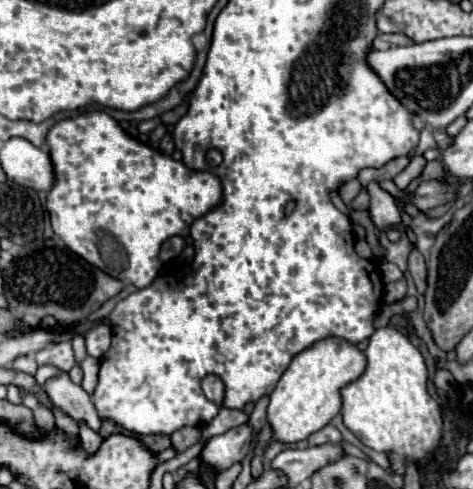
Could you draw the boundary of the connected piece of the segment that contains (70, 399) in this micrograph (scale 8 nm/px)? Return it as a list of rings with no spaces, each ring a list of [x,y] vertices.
[[[65,372],[59,378],[47,380],[43,388],[47,388],[53,406],[67,412],[73,420],[85,420],[93,430],[99,430],[101,418],[97,416],[91,396],[81,386],[73,384]]]

